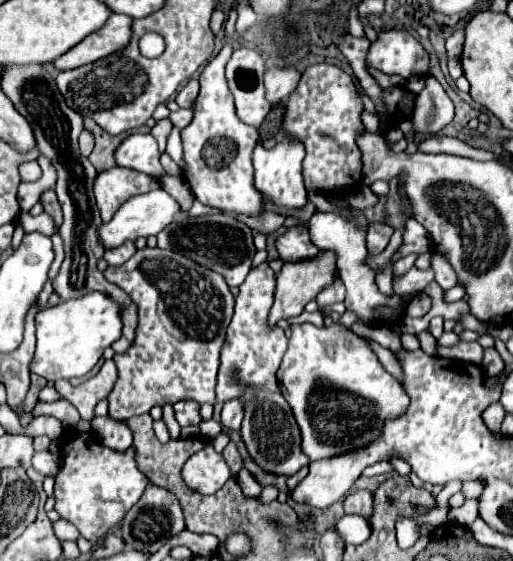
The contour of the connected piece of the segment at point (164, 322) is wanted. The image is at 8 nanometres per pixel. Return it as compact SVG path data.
M160 247L140 249L118 267L108 265L104 277L136 301L140 319L132 349L114 355L118 381L108 395L110 417L124 421L148 413L154 405L182 399L216 403L220 347L234 313L234 297L226 281L192 259Z

